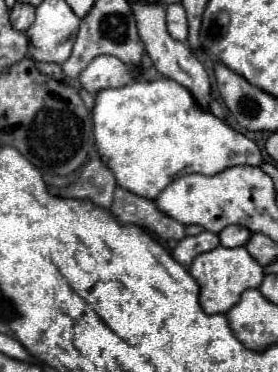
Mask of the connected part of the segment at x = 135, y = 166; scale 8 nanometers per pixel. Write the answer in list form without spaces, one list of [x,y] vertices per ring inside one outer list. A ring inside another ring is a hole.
[[[160,78],[160,80],[150,80],[150,82],[136,80],[122,88],[100,90],[94,96],[92,126],[94,126],[96,150],[102,162],[110,166],[116,178],[116,184],[130,190],[132,194],[138,194],[150,200],[154,200],[180,174],[196,172],[196,174],[212,176],[212,174],[222,172],[228,166],[238,166],[238,164],[260,166],[262,164],[260,148],[256,146],[256,142],[232,130],[228,124],[218,120],[214,114],[204,112],[196,104],[192,94],[170,78]]]

